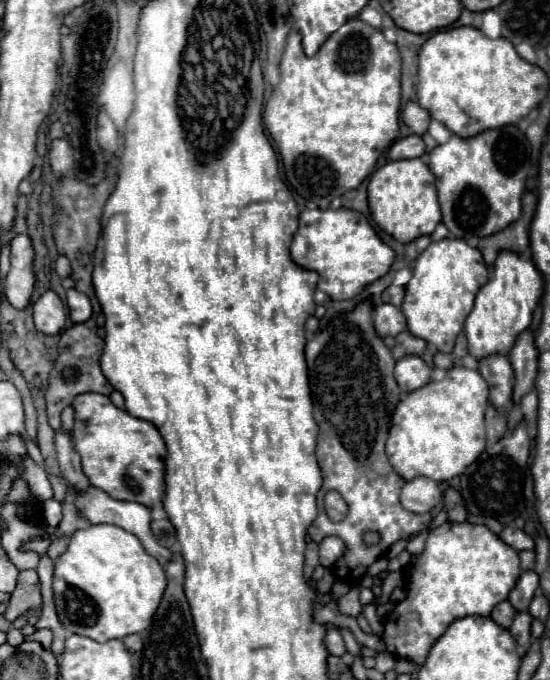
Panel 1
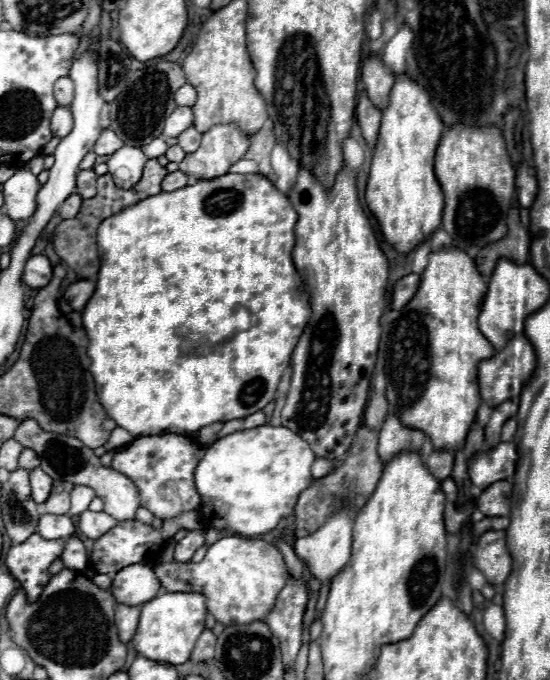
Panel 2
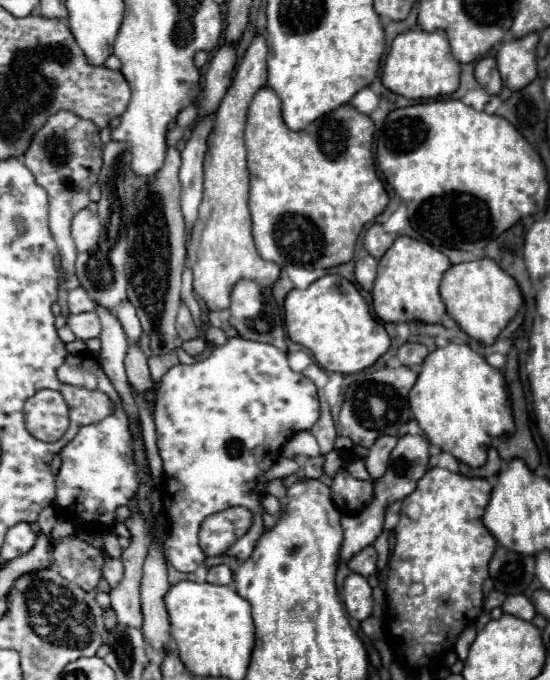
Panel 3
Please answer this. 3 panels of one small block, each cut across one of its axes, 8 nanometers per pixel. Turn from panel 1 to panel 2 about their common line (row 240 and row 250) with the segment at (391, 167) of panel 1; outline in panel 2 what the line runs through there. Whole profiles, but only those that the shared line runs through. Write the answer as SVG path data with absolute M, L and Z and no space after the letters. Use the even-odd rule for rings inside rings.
M398 74L388 106L382 110L380 134L366 186L366 202L380 224L384 240L404 254L424 242L442 220L444 196L434 176L434 152L442 130L442 118L426 86L418 84L408 74Z

